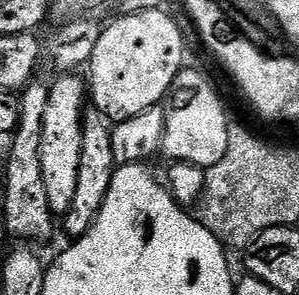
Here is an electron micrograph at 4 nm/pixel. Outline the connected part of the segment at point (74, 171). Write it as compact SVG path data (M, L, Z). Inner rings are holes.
M76 74L61 75L60 81L49 87L50 102L46 102L46 114L42 114L42 182L46 182L46 199L54 214L70 210L74 189L78 187L78 162L82 158L82 126L86 107L86 84L78 77Z

